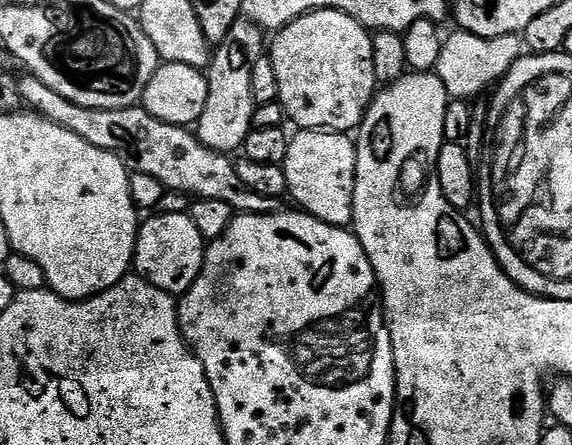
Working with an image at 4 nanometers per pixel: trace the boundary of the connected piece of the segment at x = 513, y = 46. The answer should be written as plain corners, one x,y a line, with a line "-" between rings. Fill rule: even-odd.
456,29
442,39
443,47
440,50
440,58
434,66
434,73
439,75
441,84
445,84
448,95
455,100
475,100
478,94
483,94
503,81
503,77
511,71
511,65
524,53
525,46
514,34
506,34
500,38
482,38
476,34
470,34
468,30

